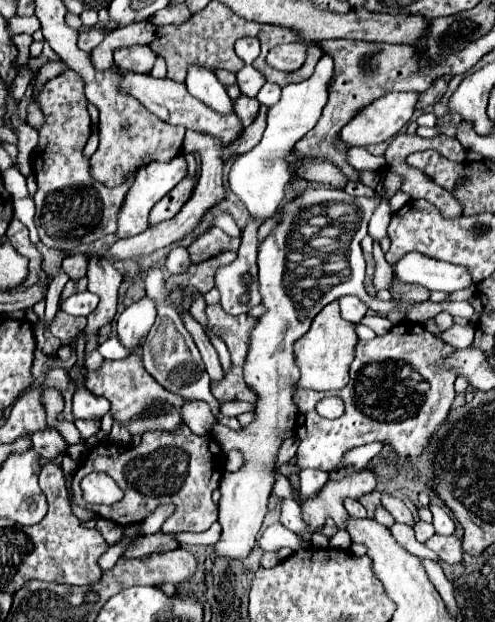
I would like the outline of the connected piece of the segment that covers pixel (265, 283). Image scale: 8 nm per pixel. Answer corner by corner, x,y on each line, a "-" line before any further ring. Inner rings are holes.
310,187
304,189
292,203
284,205
284,217
282,223
276,227
276,231
266,237
266,241
260,243
258,247
258,279
260,279
260,295
262,295
262,305
266,307
266,313
258,319
258,325
250,333
250,351
246,357
244,365
244,379
246,383
258,393
258,403
256,403
256,413
254,421
240,429
240,431
226,431
224,425
214,423
212,427
212,437
220,443
222,449
238,449
244,453
244,467
238,469
236,473
224,473
220,481
220,523
224,523
224,533
220,541
214,545
214,553
222,559
232,559
232,561
244,561
252,547
256,545
256,533
260,531
262,519
266,515
266,505
268,505
268,495
272,489
272,471
274,471
274,461
276,461
276,451
280,447
280,433
286,429
294,427
296,419
296,407
294,407
294,383
298,379
298,367
294,365
294,353
292,345
296,339
300,339
314,315
322,311
328,303
332,303
338,297
344,295
356,295
364,303
370,299
370,295
364,291
364,257
360,249
360,241
366,237
366,227
368,221
374,213
374,209
380,205
378,201
382,199
380,193
372,197
352,197
342,189
328,189
328,187

